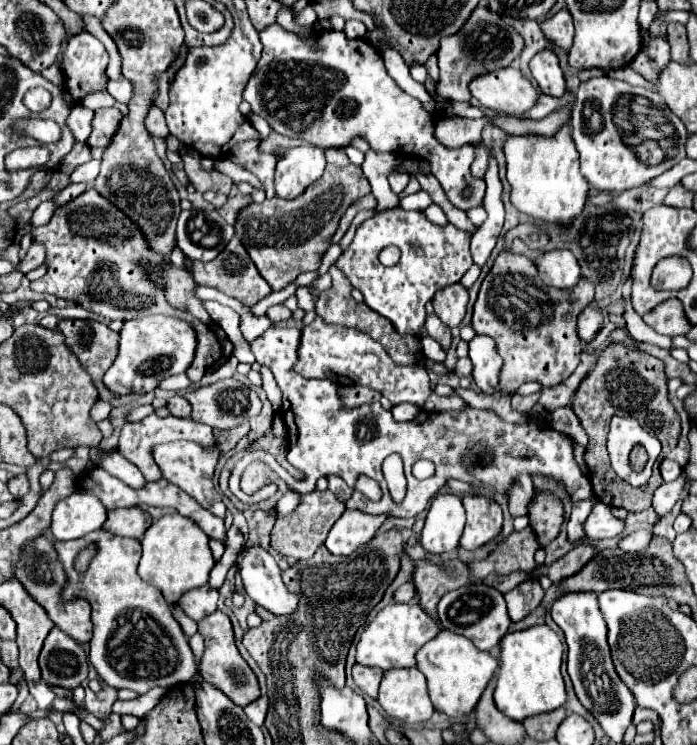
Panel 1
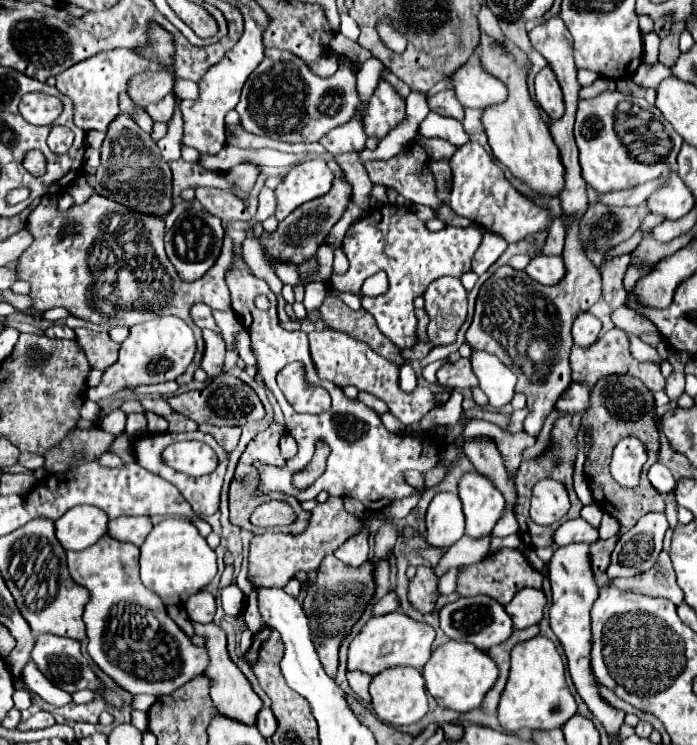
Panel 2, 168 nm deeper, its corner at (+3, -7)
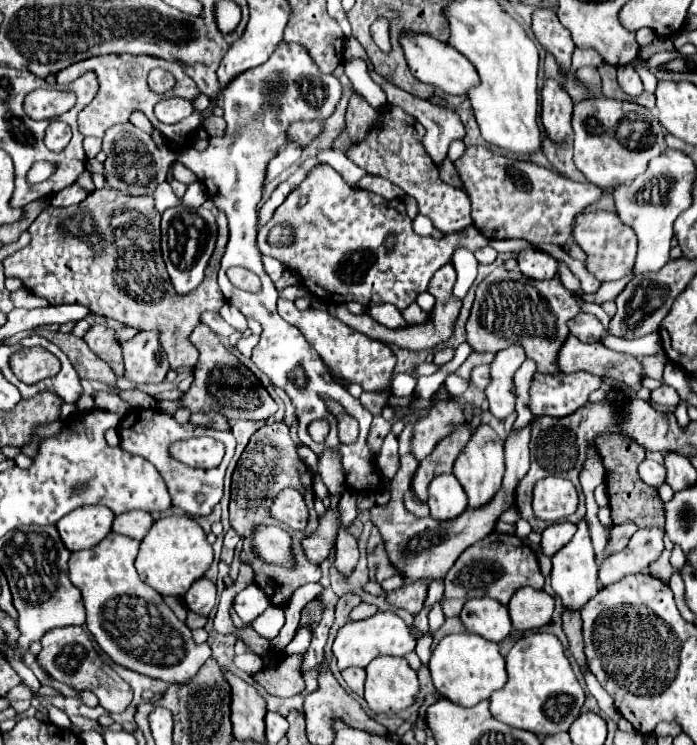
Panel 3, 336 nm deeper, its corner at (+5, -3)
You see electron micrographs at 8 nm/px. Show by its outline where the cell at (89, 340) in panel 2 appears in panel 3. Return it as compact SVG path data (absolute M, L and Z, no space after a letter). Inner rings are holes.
M92 325L92 329L84 335L84 341L102 361L106 361L114 369L116 377L124 375L122 347L114 337L114 329L108 329L104 325Z

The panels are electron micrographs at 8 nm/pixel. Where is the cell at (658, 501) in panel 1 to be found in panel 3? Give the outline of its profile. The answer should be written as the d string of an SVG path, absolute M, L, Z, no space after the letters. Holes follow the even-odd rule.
M638 529L638 533L632 535L624 551L614 553L600 563L600 583L610 585L630 573L644 571L664 551L662 537L662 529Z

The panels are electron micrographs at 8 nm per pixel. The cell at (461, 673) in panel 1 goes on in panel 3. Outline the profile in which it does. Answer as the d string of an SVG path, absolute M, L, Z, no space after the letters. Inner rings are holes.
M474 633L446 635L432 651L430 673L436 691L440 691L440 695L462 707L478 705L480 701L488 699L494 691L502 689L508 679L500 647Z

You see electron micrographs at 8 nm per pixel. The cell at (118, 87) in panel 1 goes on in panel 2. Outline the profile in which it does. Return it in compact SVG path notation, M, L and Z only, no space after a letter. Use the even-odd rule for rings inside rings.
M89 131L85 136L85 145L90 148L99 150L105 139L106 133L99 131Z

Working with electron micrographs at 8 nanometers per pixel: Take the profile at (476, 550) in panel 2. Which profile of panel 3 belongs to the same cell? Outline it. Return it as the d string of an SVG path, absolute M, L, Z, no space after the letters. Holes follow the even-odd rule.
M432 581L430 587L428 587L428 597L426 597L424 607L432 609L442 599L442 593L444 593L444 583L442 581Z

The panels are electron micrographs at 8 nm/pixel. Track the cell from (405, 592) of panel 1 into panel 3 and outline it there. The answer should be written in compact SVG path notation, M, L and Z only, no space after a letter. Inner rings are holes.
M360 603L358 607L354 607L354 609L350 611L350 619L352 619L352 621L368 619L368 617L372 617L376 611L378 611L378 609L376 609L374 605L368 605L368 603Z

